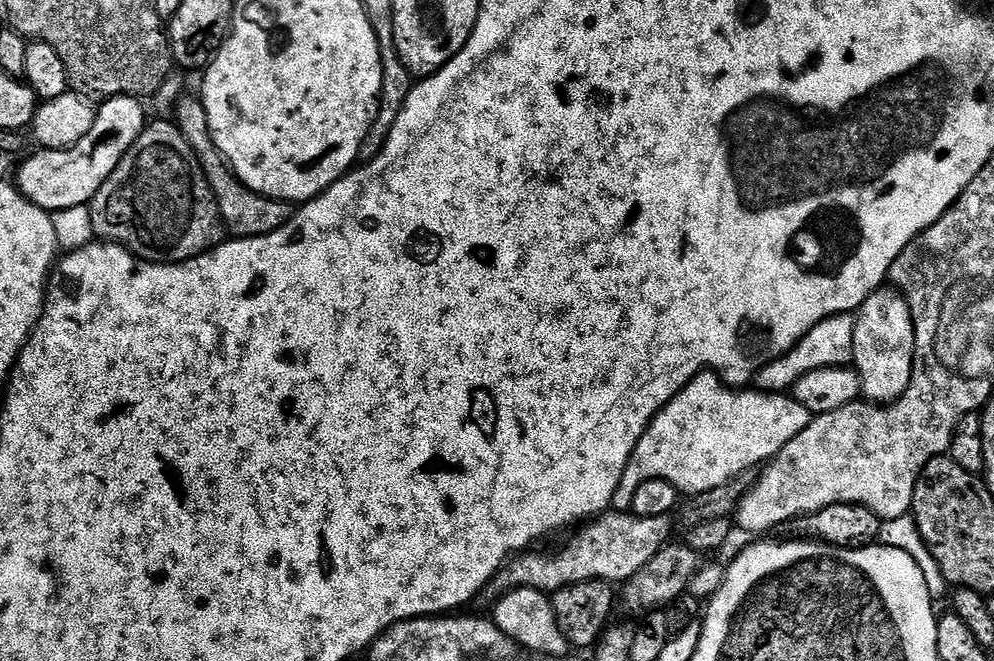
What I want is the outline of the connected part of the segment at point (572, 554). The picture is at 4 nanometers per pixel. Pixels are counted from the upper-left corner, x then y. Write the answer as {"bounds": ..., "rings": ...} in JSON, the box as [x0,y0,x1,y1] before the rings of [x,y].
{"bounds":[494,512,670,594],"rings":[[[614,512],[601,514],[591,522],[585,523],[579,529],[581,532],[565,548],[560,548],[557,552],[528,550],[523,554],[513,555],[505,563],[504,567],[496,573],[494,584],[500,587],[499,591],[501,593],[509,592],[513,588],[536,588],[542,593],[551,594],[571,584],[581,584],[591,580],[602,580],[605,582],[613,582],[612,580],[627,582],[631,580],[634,574],[638,574],[638,570],[642,570],[642,566],[646,566],[646,562],[650,562],[650,558],[654,558],[654,554],[658,554],[660,548],[669,543],[670,520],[668,516],[638,516],[635,514],[623,516],[620,512]]]}

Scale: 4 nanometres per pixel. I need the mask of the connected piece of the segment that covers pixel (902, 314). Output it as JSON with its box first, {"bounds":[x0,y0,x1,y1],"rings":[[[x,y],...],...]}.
{"bounds":[851,286,916,406],"rings":[[[881,286],[870,293],[854,313],[856,325],[851,363],[860,377],[860,391],[863,399],[876,406],[891,405],[907,390],[912,381],[912,359],[916,353],[916,325],[912,323],[911,307],[895,287],[892,287],[893,289],[888,287]]]}

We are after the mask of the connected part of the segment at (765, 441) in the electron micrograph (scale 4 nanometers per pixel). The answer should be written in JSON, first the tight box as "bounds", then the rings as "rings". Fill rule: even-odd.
{"bounds":[630,374,812,498],"rings":[[[716,374],[693,376],[649,421],[648,428],[636,443],[630,457],[630,476],[636,482],[664,480],[665,483],[674,485],[677,493],[691,498],[743,477],[743,472],[755,464],[763,465],[771,461],[795,436],[808,428],[812,417],[810,410],[800,405],[791,395],[769,394],[759,390],[733,390],[725,386],[721,377]]]}

